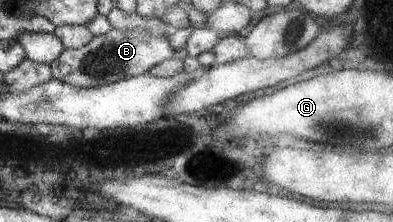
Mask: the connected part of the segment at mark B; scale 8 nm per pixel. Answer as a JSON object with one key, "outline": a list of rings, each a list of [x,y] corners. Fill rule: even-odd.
{"outline":[[[111,28],[104,34],[93,36],[88,44],[80,48],[64,49],[56,60],[48,63],[52,79],[59,80],[76,88],[97,87],[146,73],[152,66],[170,58],[186,56],[184,47],[174,50],[168,46],[167,36],[150,36],[144,30],[116,30]]]}

